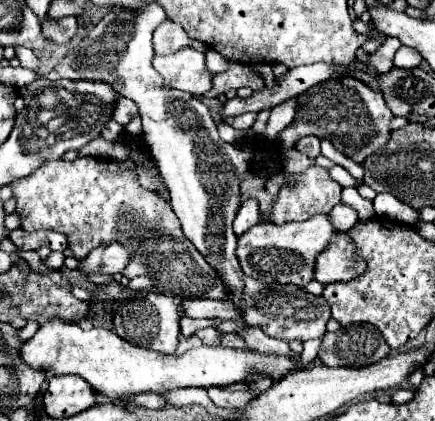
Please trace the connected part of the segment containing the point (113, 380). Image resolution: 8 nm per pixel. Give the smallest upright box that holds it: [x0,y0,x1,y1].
[22,317,300,399]

